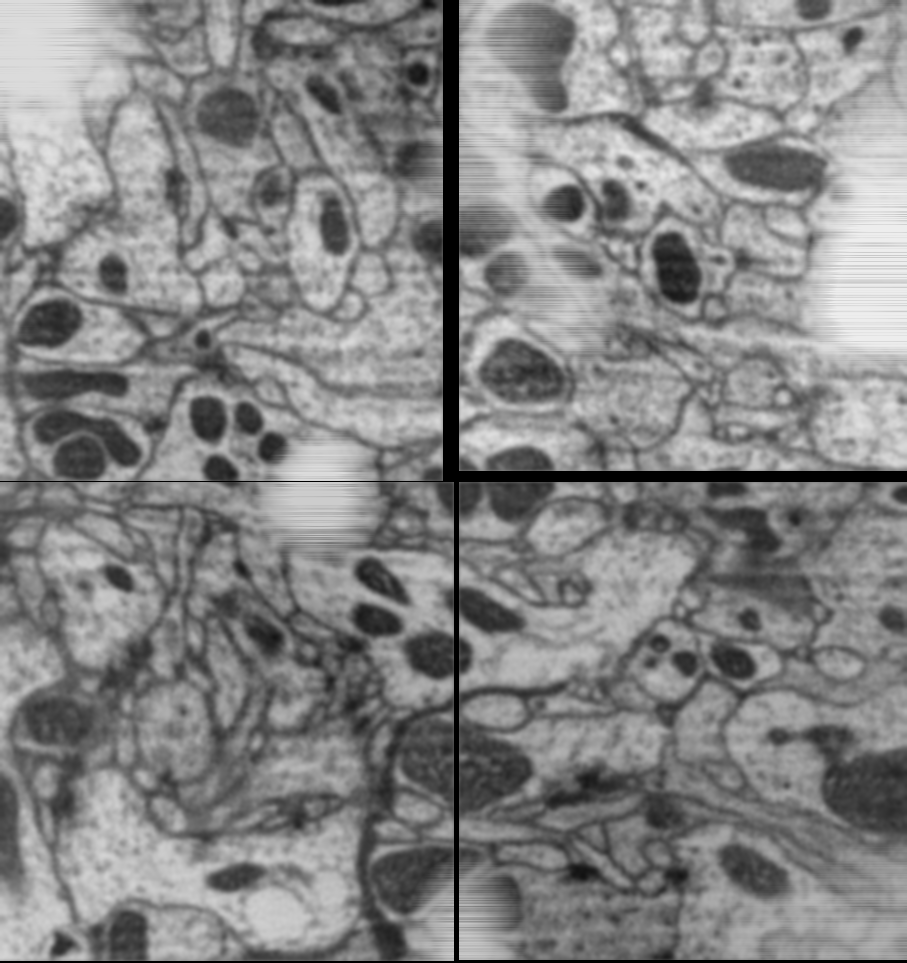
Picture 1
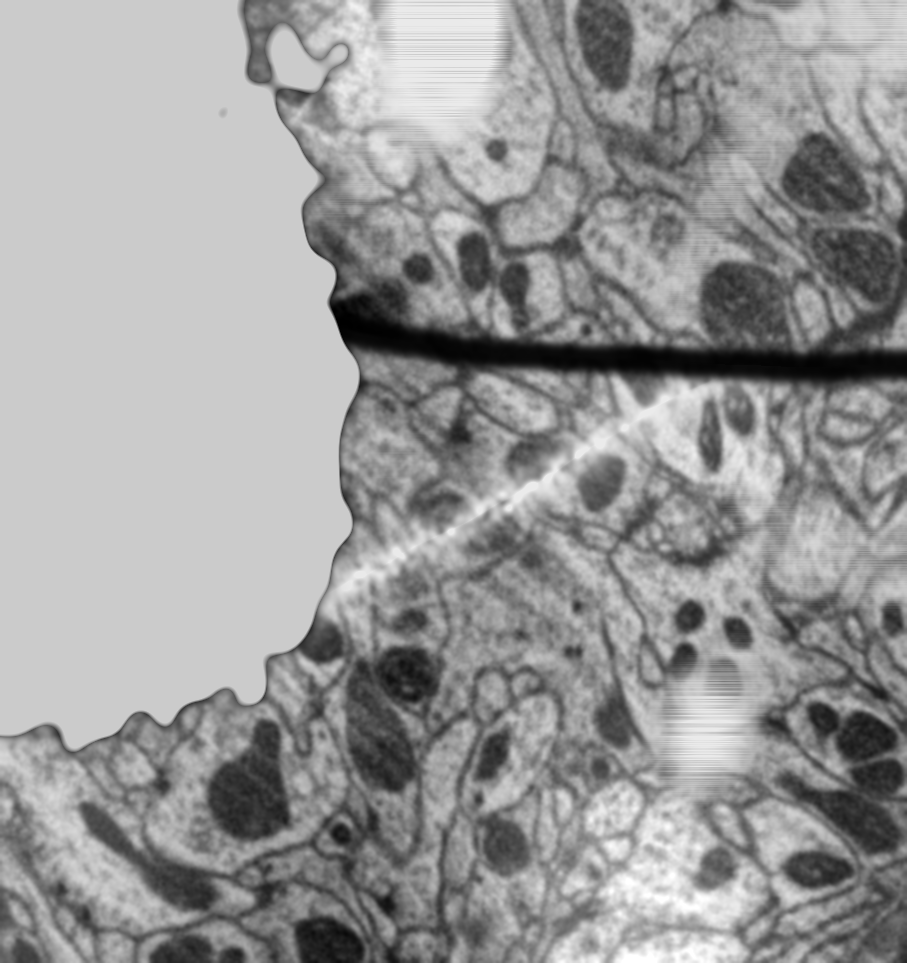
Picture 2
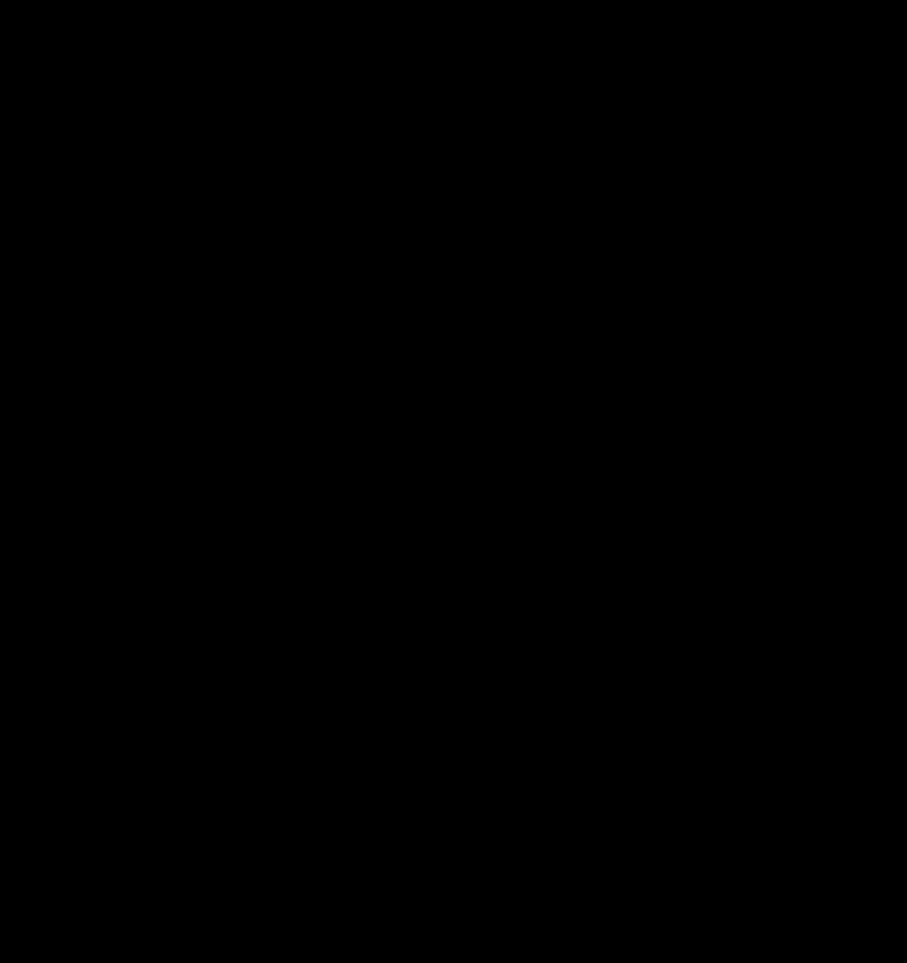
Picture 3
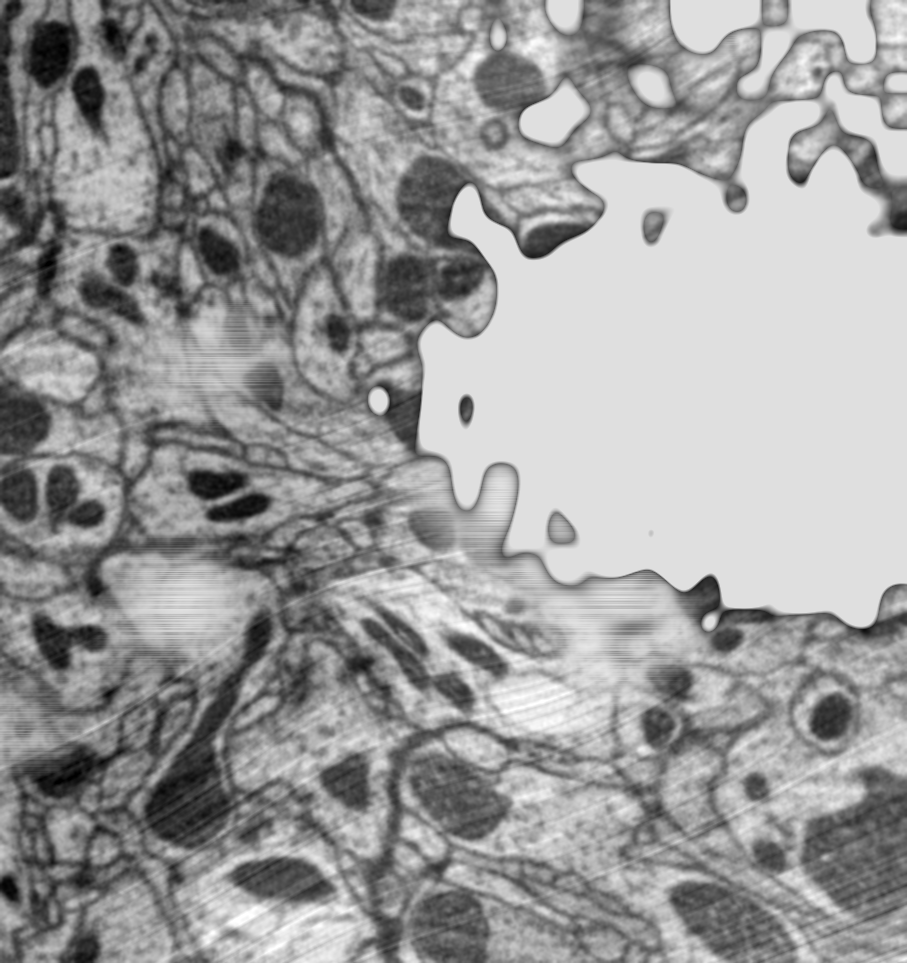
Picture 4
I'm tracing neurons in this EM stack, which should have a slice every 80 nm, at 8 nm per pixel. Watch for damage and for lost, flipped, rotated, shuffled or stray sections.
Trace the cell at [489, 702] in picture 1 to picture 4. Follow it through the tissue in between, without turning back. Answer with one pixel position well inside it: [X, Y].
[477, 749]

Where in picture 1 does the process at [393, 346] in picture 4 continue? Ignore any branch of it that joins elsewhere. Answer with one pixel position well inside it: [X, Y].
[370, 278]

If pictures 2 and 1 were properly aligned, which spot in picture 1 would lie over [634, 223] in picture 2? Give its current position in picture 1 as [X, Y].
[624, 767]

